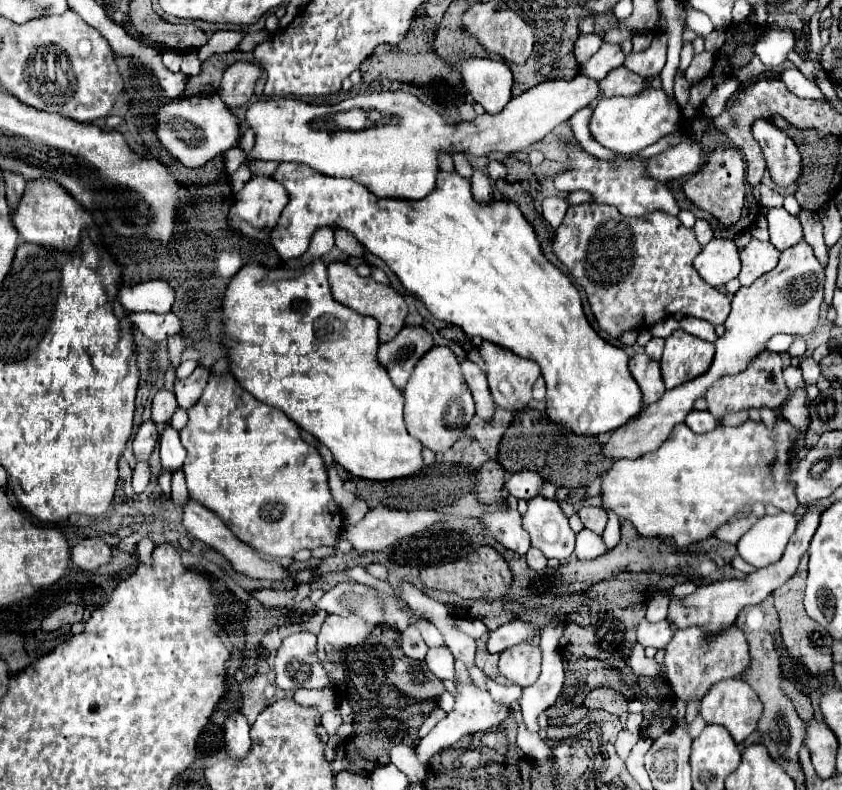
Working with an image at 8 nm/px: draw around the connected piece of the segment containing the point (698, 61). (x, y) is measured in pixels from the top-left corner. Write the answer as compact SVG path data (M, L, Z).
M704 51L704 53L694 55L694 59L692 59L692 63L690 63L688 71L686 71L688 83L690 83L690 85L696 85L696 81L702 81L704 77L708 77L710 71L712 71L712 65L714 65L712 53Z

